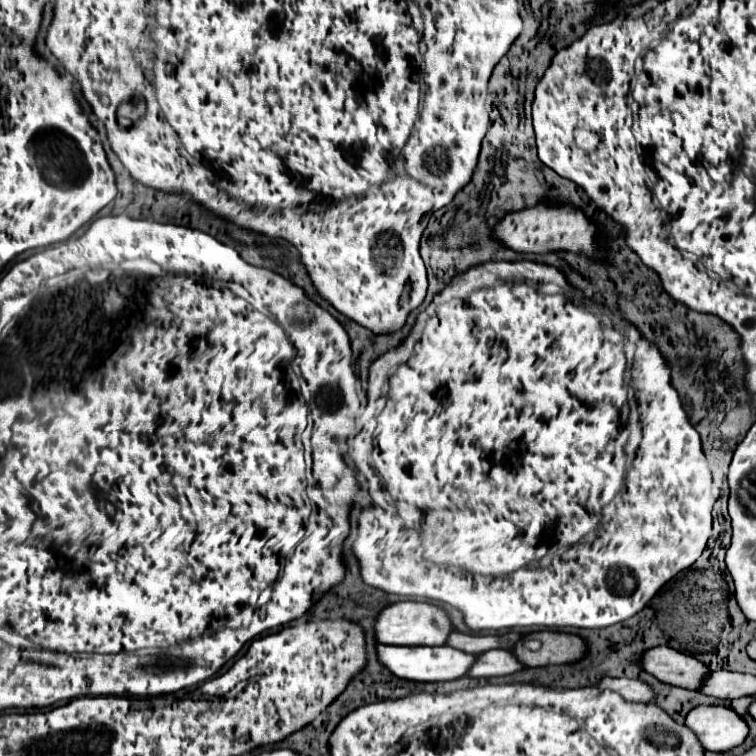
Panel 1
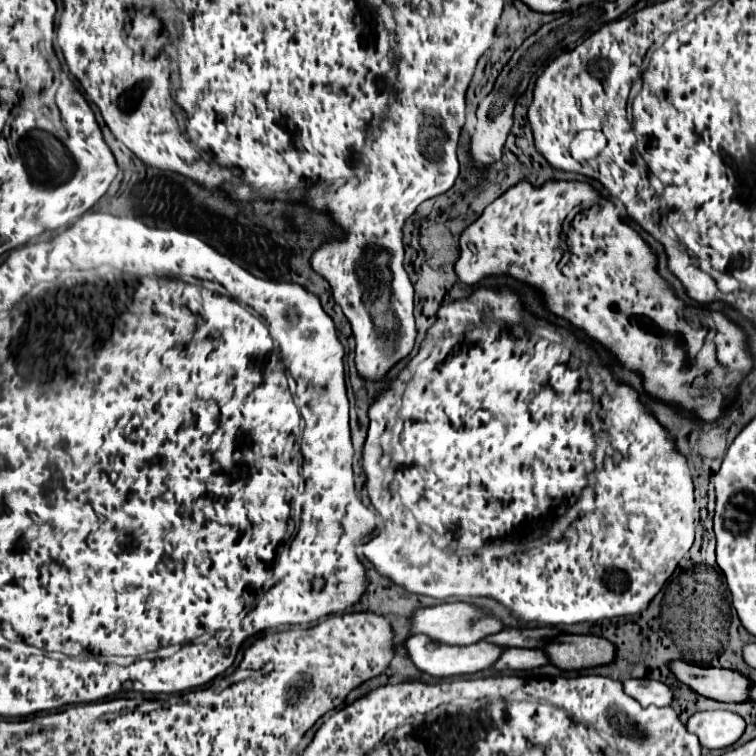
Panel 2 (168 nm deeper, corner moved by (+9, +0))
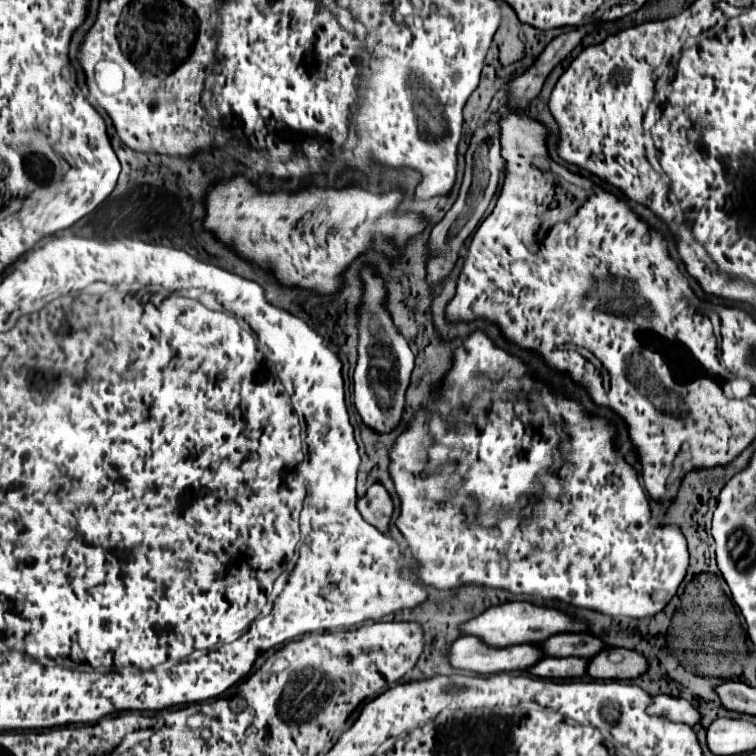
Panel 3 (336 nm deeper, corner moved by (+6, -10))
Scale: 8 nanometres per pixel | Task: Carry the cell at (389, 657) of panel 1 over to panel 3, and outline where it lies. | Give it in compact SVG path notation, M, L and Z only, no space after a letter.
M459 637L447 651L447 661L453 669L477 675L493 675L503 671L523 671L523 667L543 659L543 653L531 645L511 645L499 651L483 647L477 639Z

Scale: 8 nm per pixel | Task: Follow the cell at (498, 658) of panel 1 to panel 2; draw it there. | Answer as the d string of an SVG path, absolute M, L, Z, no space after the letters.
M506 649L502 657L494 663L494 669L504 671L526 671L526 669L536 669L542 665L548 665L550 659L542 649Z

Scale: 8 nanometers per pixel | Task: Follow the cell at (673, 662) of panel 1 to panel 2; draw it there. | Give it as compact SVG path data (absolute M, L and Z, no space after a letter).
M674 661L672 671L678 677L678 681L682 681L696 693L710 697L714 701L722 701L722 703L750 701L748 687L752 687L752 681L732 669L700 667L684 661Z

